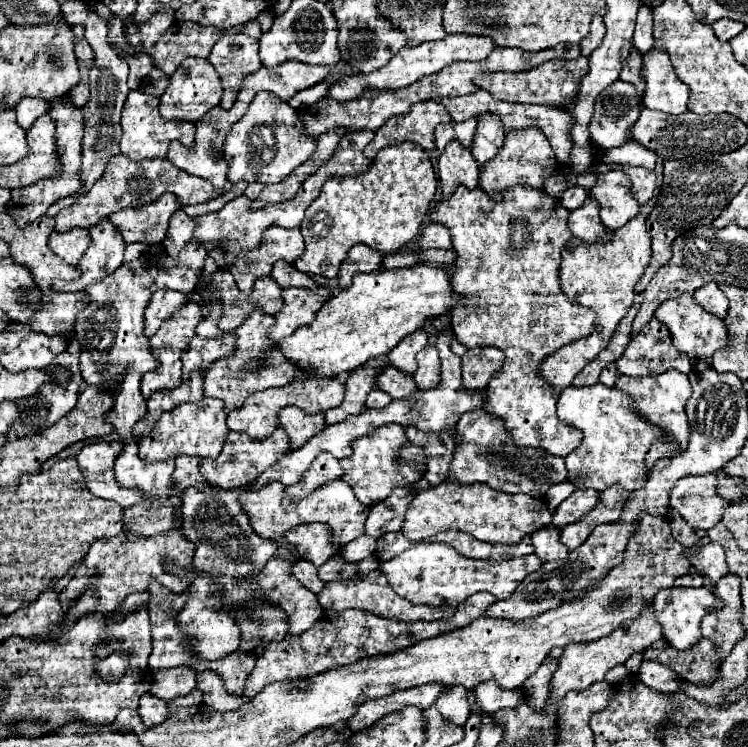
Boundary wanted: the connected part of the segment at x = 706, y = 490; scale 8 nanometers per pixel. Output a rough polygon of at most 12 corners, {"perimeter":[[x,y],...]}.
{"perimeter":[[716,473],[686,475],[670,507],[694,529],[712,529],[732,501],[718,495]]}

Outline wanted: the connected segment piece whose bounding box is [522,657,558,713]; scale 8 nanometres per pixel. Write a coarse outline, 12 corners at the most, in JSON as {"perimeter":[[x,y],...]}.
{"perimeter":[[548,657],[522,685],[526,703],[544,713],[558,659]]}

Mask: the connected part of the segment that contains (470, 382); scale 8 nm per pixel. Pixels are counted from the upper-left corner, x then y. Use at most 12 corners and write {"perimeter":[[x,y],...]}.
{"perimeter":[[474,347],[462,357],[464,387],[478,393],[502,365],[502,351]]}

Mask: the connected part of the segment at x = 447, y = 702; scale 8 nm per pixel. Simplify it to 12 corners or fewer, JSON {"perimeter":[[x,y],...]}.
{"perimeter":[[452,687],[434,707],[452,725],[464,725],[470,703],[464,687]]}

